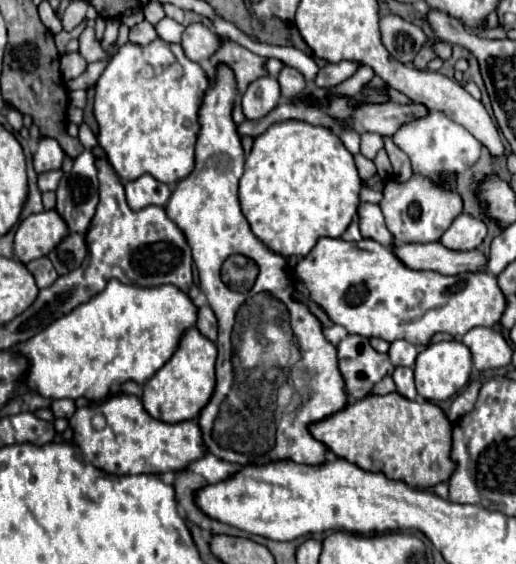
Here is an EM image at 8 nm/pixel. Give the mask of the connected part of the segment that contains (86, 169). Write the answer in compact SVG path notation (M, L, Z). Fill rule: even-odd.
M84 151L74 159L70 173L64 173L58 185L56 211L64 217L70 233L84 235L96 205L98 205L98 169L94 165L94 155Z

